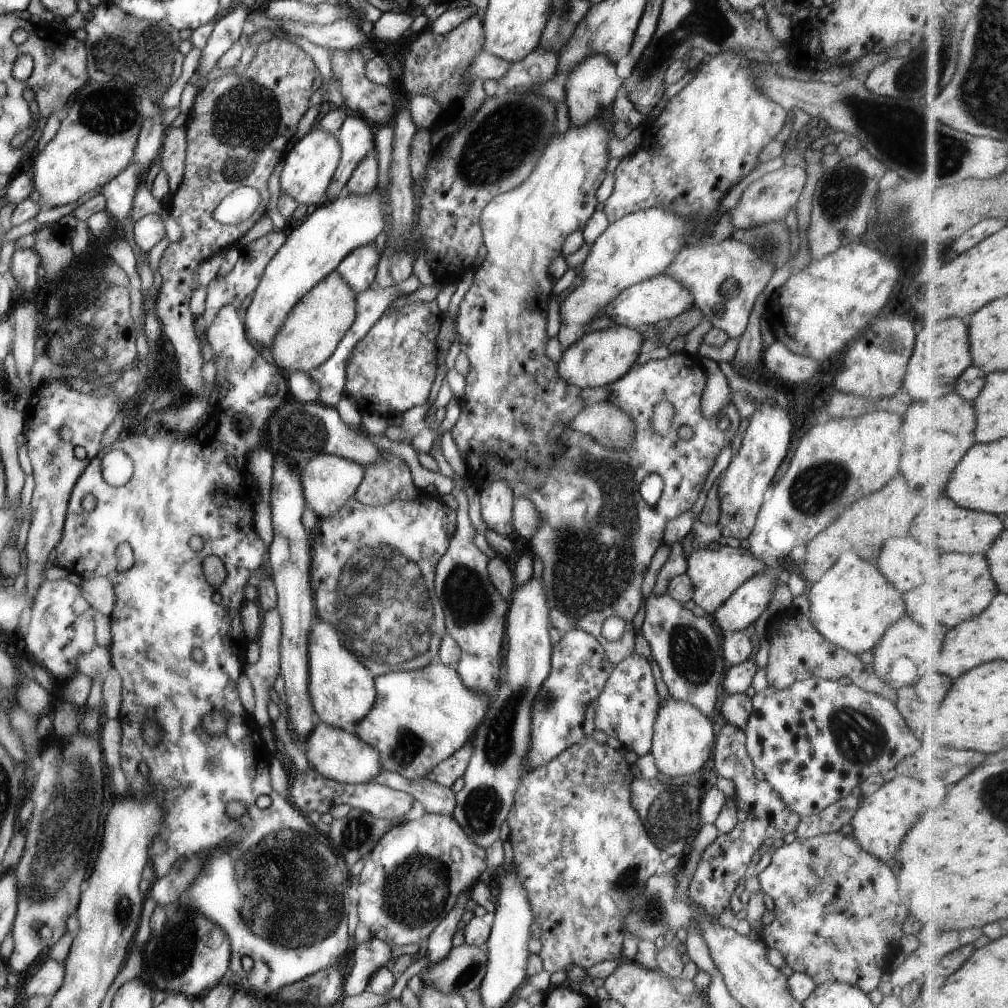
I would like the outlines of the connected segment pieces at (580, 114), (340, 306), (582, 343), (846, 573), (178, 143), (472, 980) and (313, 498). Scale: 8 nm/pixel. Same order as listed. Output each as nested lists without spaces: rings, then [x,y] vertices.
[[[595,54],[583,60],[566,75],[565,103],[569,108],[569,120],[575,127],[582,126],[589,119],[595,119],[603,111],[611,108],[618,88],[623,85],[623,80],[616,74],[615,67],[616,63],[613,63],[606,55]]]
[[[334,269],[315,284],[287,314],[282,328],[275,334],[271,352],[276,366],[284,374],[309,371],[326,362],[336,350],[346,331],[354,324],[357,294]]]
[[[612,325],[601,331],[590,331],[563,352],[557,371],[564,381],[581,389],[607,386],[623,377],[635,365],[643,344],[641,332],[625,325]]]
[[[852,551],[843,552],[838,560],[818,579],[818,582],[808,585],[807,595],[810,601],[812,624],[827,641],[845,648],[855,655],[861,655],[880,642],[886,629],[905,614],[905,604],[902,593],[879,571],[875,562],[868,562]]]
[[[185,125],[169,127],[163,138],[163,145],[158,160],[169,176],[171,196],[178,190],[185,171],[187,155],[187,134]]]
[[[465,942],[453,946],[446,958],[419,975],[424,985],[436,987],[448,994],[464,996],[481,985],[487,973],[487,960],[487,952]]]
[[[322,453],[312,458],[301,473],[307,508],[312,509],[319,517],[326,518],[352,500],[364,478],[365,468],[353,460]]]

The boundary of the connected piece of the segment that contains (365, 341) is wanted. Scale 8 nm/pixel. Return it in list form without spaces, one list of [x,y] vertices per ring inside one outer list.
[[[414,301],[396,310],[389,310],[368,330],[366,336],[354,346],[352,360],[346,368],[346,392],[368,402],[368,412],[383,415],[386,419],[430,398],[432,383],[436,380],[436,337],[442,322],[442,312],[436,303]]]

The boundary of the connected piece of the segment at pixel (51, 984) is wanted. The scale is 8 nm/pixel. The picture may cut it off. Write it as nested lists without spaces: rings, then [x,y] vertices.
[[[48,959],[34,976],[30,976],[20,991],[24,990],[26,996],[46,995],[51,998],[62,986],[65,977],[65,961],[58,962]]]

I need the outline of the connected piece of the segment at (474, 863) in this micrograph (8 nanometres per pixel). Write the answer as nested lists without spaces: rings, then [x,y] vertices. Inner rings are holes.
[[[425,813],[421,818],[394,825],[367,856],[360,873],[358,891],[360,897],[357,916],[372,936],[387,942],[391,947],[403,944],[420,944],[446,918],[454,908],[457,898],[470,885],[476,885],[479,876],[486,870],[488,850],[478,846],[462,830],[451,815]]]

